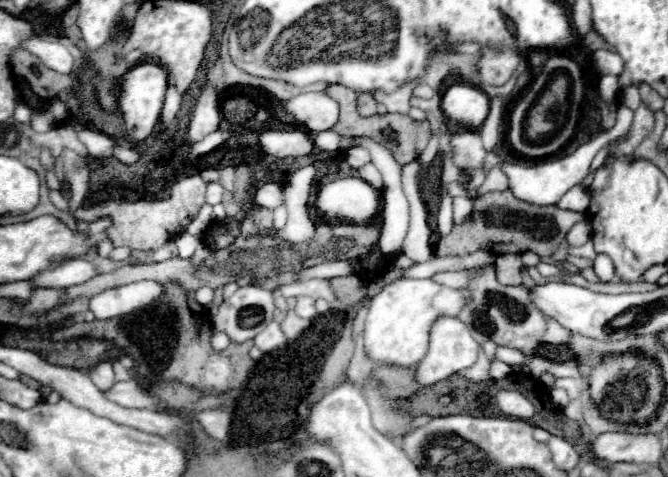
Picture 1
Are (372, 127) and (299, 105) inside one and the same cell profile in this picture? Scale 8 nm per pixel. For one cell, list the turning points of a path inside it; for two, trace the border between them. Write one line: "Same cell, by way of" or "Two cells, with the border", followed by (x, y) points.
Two cells, with the border (326, 92), (334, 100), (337, 100), (339, 104), (339, 120), (338, 123), (331, 130)

